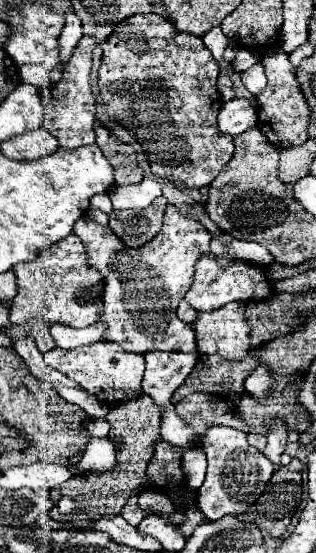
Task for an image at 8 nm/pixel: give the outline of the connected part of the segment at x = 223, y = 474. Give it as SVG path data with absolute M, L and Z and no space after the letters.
M214 426L204 432L200 446L206 452L208 472L196 500L198 508L208 520L220 520L226 514L248 512L248 508L258 500L266 484L270 482L270 476L274 474L272 462L268 462L268 458L260 450L250 446L246 436L246 432L228 426Z

